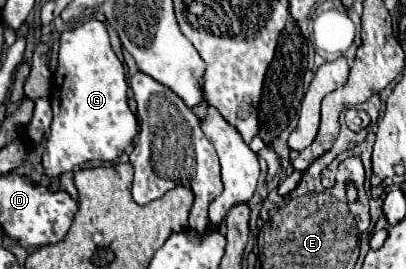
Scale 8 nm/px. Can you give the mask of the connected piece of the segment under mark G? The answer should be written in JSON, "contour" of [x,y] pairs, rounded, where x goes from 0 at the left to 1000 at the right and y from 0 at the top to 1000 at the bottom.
{"contour":[[[222,71],[187,108],[163,108],[148,130],[143,257],[128,286],[128,487],[103,584],[118,651],[138,658],[222,591],[286,599],[305,546],[340,494],[335,435],[315,405],[310,271],[296,219],[281,204],[266,145],[266,108],[251,78]]]}

